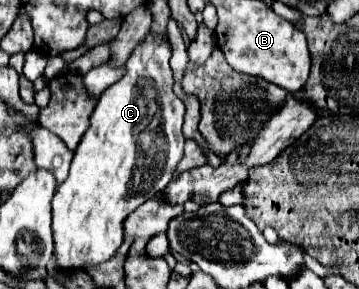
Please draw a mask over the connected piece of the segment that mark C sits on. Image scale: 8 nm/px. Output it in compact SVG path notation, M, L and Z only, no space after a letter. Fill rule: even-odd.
M148 36L138 44L132 56L126 62L126 74L102 92L96 110L90 118L90 128L82 136L74 160L70 166L68 178L58 186L52 198L52 234L54 234L54 258L56 272L76 272L98 266L110 260L124 238L124 220L132 214L142 202L162 192L172 180L172 170L184 156L184 104L172 92L172 68L170 68L172 48L162 36ZM138 174L138 182L144 182L144 188L134 188L132 178Z

